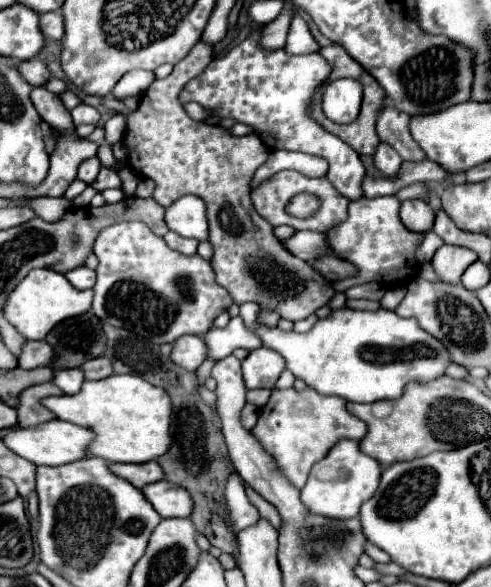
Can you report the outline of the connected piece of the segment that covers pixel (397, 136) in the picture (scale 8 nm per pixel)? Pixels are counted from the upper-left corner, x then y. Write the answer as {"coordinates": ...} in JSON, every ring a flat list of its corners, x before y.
{"coordinates":[[385,106,377,118,377,134,381,142,389,144,401,160,425,160,425,152,417,148,413,136,409,136,409,116,397,112,393,106]]}

